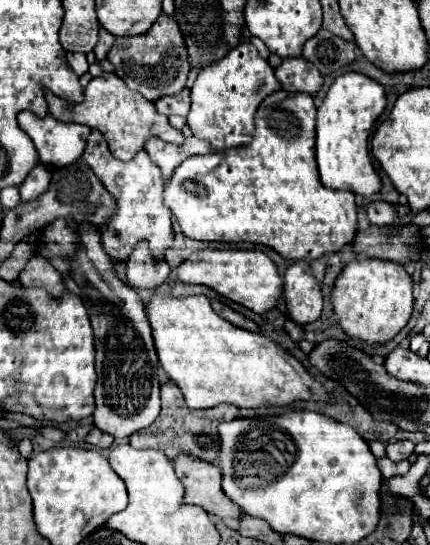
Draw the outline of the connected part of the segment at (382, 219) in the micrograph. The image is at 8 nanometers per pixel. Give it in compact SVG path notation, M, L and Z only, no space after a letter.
M376 201L376 203L370 203L368 205L368 219L372 225L378 225L378 227L388 227L394 223L396 219L396 209L394 205L386 203L386 201Z

